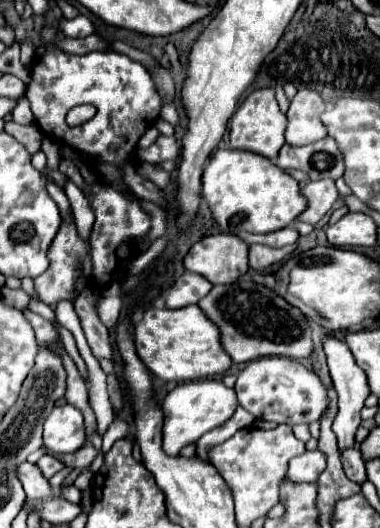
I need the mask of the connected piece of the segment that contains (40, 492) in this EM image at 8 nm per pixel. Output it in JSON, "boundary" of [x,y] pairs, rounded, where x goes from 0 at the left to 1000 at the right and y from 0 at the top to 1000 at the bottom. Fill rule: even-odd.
{"boundary":[[[58,875],[42,886],[47,909],[58,913],[58,924],[68,932],[74,943],[116,943],[116,939],[137,939],[137,924],[126,917],[121,905],[111,905],[111,894],[100,890],[95,879],[79,875]]]}

